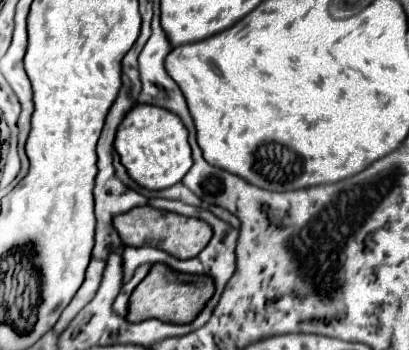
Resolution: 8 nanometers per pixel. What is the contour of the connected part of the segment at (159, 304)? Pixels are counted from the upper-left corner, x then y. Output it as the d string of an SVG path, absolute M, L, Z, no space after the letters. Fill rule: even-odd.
M156 263L146 279L136 287L130 299L130 313L128 321L140 323L144 319L160 319L168 323L192 323L200 311L206 307L206 303L214 295L214 279L208 275L188 275L170 269L164 263Z

